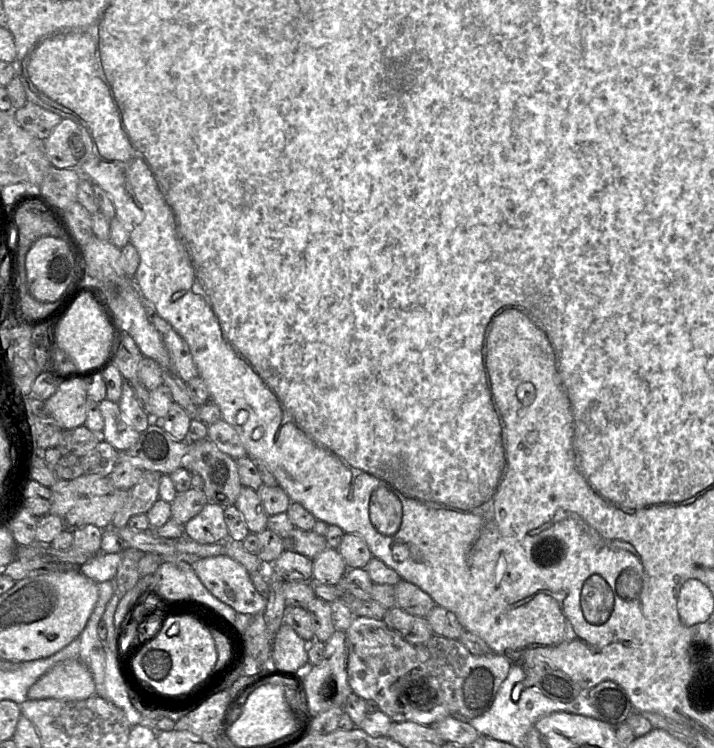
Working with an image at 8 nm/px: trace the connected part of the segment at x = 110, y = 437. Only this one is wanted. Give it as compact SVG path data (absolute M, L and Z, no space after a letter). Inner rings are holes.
M104 399L99 402L99 407L104 420L101 439L111 444L118 451L132 447L137 442L140 432L130 426L118 403Z

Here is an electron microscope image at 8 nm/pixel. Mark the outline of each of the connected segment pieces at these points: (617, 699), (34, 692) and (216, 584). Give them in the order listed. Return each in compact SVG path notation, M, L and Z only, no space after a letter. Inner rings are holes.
M603 681L585 694L598 710L600 721L615 729L634 712L627 692L614 681Z
M78 660L64 661L42 675L28 690L27 698L84 700L96 694L89 669Z
M228 555L200 559L191 564L205 588L238 613L261 614L266 598L255 589L245 567Z

